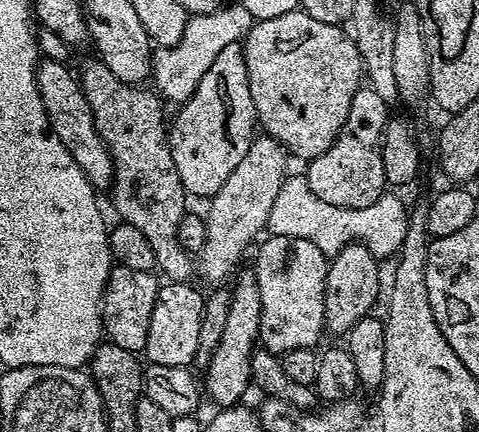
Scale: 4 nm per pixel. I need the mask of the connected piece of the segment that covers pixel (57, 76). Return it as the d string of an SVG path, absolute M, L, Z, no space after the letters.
M42 60L37 67L37 86L39 87L39 95L43 99L43 111L47 115L49 125L53 128L53 134L59 139L59 143L63 143L63 147L67 147L67 151L71 151L71 159L75 159L75 163L85 173L91 186L108 186L113 178L113 160L110 159L109 150L101 142L101 136L97 133L93 122L93 112L87 103L84 91L81 89L80 80L63 62Z

